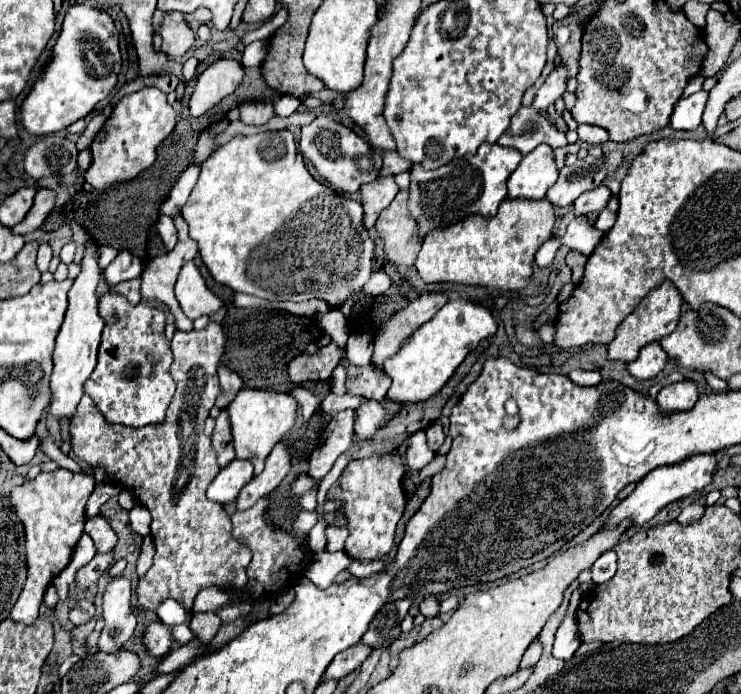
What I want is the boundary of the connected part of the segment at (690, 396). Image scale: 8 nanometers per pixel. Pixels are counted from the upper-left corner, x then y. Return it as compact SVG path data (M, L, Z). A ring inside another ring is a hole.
M683 380L671 386L665 386L655 398L663 412L683 412L691 410L699 398L697 384L693 380Z

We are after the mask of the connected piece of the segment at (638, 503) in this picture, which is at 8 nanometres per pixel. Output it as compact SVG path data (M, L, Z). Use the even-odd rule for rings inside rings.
M693 454L691 458L679 462L679 464L673 464L673 466L661 466L661 468L655 468L651 470L635 488L635 492L625 498L617 508L613 508L611 516L605 520L603 528L611 528L611 526L617 526L621 520L631 520L633 526L641 526L645 522L649 522L663 506L679 500L679 498L685 498L689 494L695 494L699 490L703 490L707 484L711 484L713 480L713 474L717 470L717 456L715 454Z

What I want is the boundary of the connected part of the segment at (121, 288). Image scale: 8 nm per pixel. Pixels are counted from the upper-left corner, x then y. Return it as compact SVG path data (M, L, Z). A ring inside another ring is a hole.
M141 276L135 278L135 280L127 280L127 282L121 282L121 284L113 286L111 292L123 294L131 304L139 304L139 300L141 300L141 290L139 290L139 286L141 286Z

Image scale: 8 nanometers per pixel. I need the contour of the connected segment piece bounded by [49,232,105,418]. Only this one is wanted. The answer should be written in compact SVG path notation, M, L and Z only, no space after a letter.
M85 232L87 236L87 244L85 244L85 254L81 260L81 272L75 278L71 290L69 290L69 308L63 320L63 326L59 330L57 336L57 346L53 352L53 374L51 374L51 388L53 388L53 400L49 406L49 412L55 418L71 418L71 414L75 412L75 406L79 404L81 396L83 396L83 384L87 382L87 378L91 376L95 364L97 364L97 348L101 342L101 332L103 332L103 318L97 312L97 296L95 296L95 288L99 284L99 276L101 276L101 268L99 268L99 246L95 244L95 240L89 236L89 232Z

